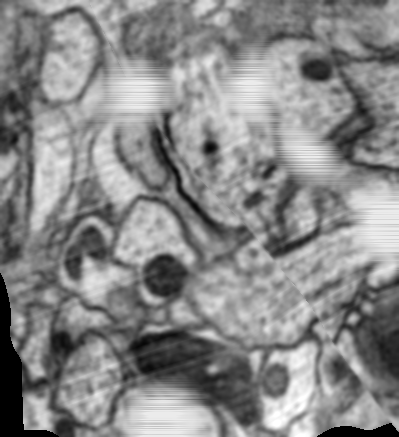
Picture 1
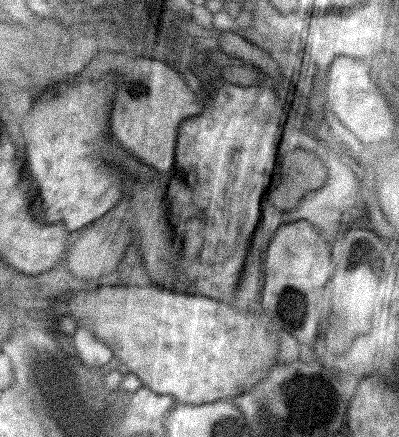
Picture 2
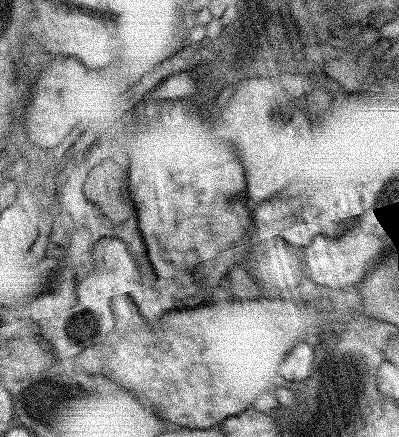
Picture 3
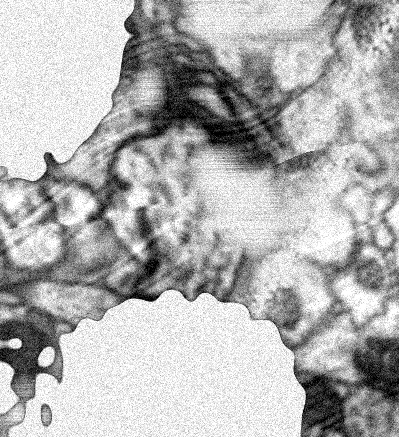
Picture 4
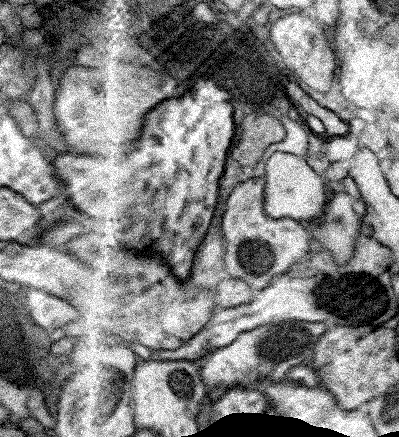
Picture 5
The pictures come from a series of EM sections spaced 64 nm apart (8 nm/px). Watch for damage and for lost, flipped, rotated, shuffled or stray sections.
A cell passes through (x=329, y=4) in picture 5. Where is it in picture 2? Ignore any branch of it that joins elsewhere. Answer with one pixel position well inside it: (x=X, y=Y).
(x=382, y=68)

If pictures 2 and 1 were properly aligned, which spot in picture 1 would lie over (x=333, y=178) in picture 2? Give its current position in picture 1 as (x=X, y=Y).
(x=113, y=149)

